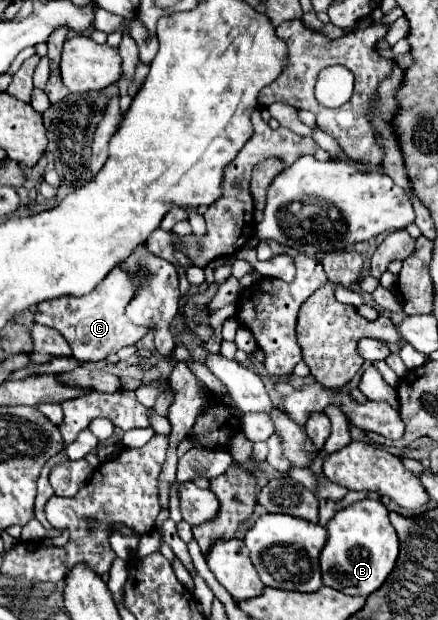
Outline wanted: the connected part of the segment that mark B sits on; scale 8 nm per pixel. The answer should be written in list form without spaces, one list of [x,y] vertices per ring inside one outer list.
[[[358,500],[334,514],[326,524],[328,540],[320,552],[322,582],[350,596],[372,594],[394,568],[398,556],[398,536],[388,520],[388,510],[380,500]]]

